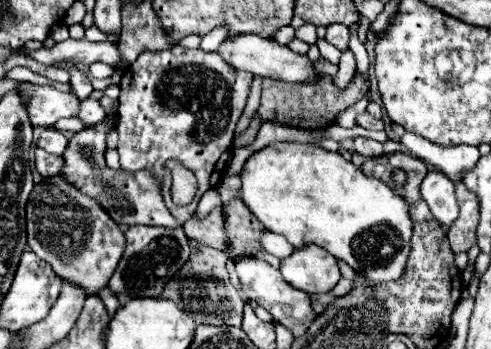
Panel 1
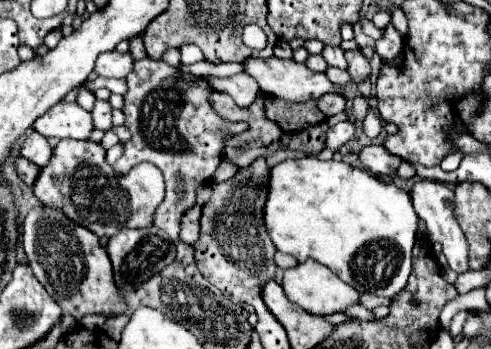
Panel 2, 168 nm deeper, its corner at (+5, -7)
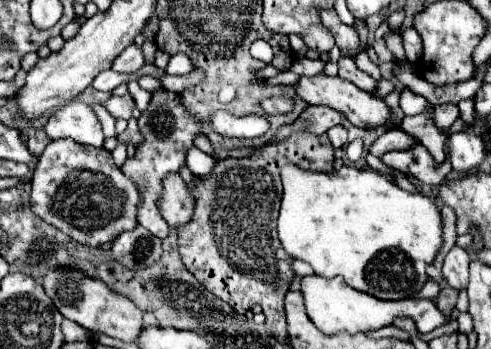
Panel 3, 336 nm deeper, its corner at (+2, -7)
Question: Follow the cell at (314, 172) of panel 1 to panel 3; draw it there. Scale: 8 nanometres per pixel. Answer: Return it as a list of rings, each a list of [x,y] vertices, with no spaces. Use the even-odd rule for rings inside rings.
[[[288,164],[282,168],[284,198],[278,216],[278,238],[282,248],[308,262],[316,274],[334,278],[344,276],[346,284],[382,300],[402,300],[414,296],[428,282],[426,266],[434,264],[442,250],[442,214],[424,194],[412,194],[374,170],[356,170],[344,166],[342,172],[302,172]]]

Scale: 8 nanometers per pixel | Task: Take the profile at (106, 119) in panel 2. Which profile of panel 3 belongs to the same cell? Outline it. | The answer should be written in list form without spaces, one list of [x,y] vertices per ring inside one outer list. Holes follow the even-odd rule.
[[[130,94],[118,98],[118,96],[112,96],[110,100],[104,102],[104,108],[114,116],[114,118],[124,118],[124,120],[130,120],[132,118],[132,110],[136,108],[134,100]]]

